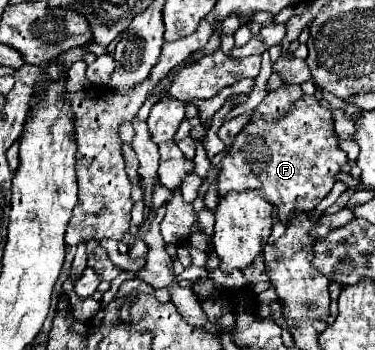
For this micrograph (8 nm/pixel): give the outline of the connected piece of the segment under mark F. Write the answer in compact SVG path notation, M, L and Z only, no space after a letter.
M303 96L291 108L287 118L279 118L275 126L267 126L265 122L247 122L245 128L239 132L237 140L229 148L227 156L223 158L223 170L219 176L219 196L237 190L259 190L263 198L267 198L273 206L279 206L279 220L287 224L287 214L291 210L313 210L333 188L335 174L349 162L347 154L339 150L337 136L333 134L333 116L327 108L323 108L315 96Z

